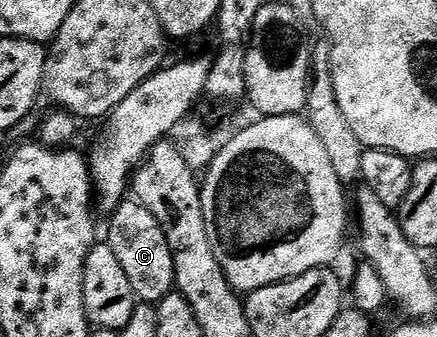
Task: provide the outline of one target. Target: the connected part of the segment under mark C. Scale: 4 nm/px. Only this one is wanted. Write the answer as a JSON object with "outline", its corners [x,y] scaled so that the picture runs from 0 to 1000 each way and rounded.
{"outline":[[[286,588],[245,653],[243,721],[252,742],[261,742],[288,825],[297,825],[297,852],[307,858],[314,893],[364,902],[371,884],[387,878],[400,858],[403,816],[398,754],[389,742],[389,718],[380,718],[380,691],[362,662],[362,647],[352,647],[352,635],[343,635],[343,623],[334,623],[334,611],[318,605],[311,591]]]}

